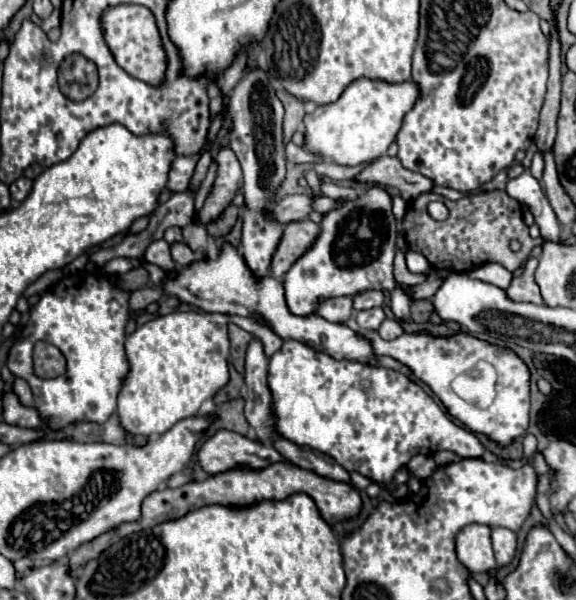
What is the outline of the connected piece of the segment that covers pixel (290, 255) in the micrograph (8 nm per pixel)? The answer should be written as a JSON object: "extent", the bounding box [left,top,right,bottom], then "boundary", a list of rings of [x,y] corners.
{"extent":[270,219,318,279],"boundary":[[[310,219],[288,223],[272,255],[272,263],[270,263],[272,275],[282,279],[284,273],[290,269],[290,265],[312,245],[316,235],[318,235],[318,225],[312,223]]]}

